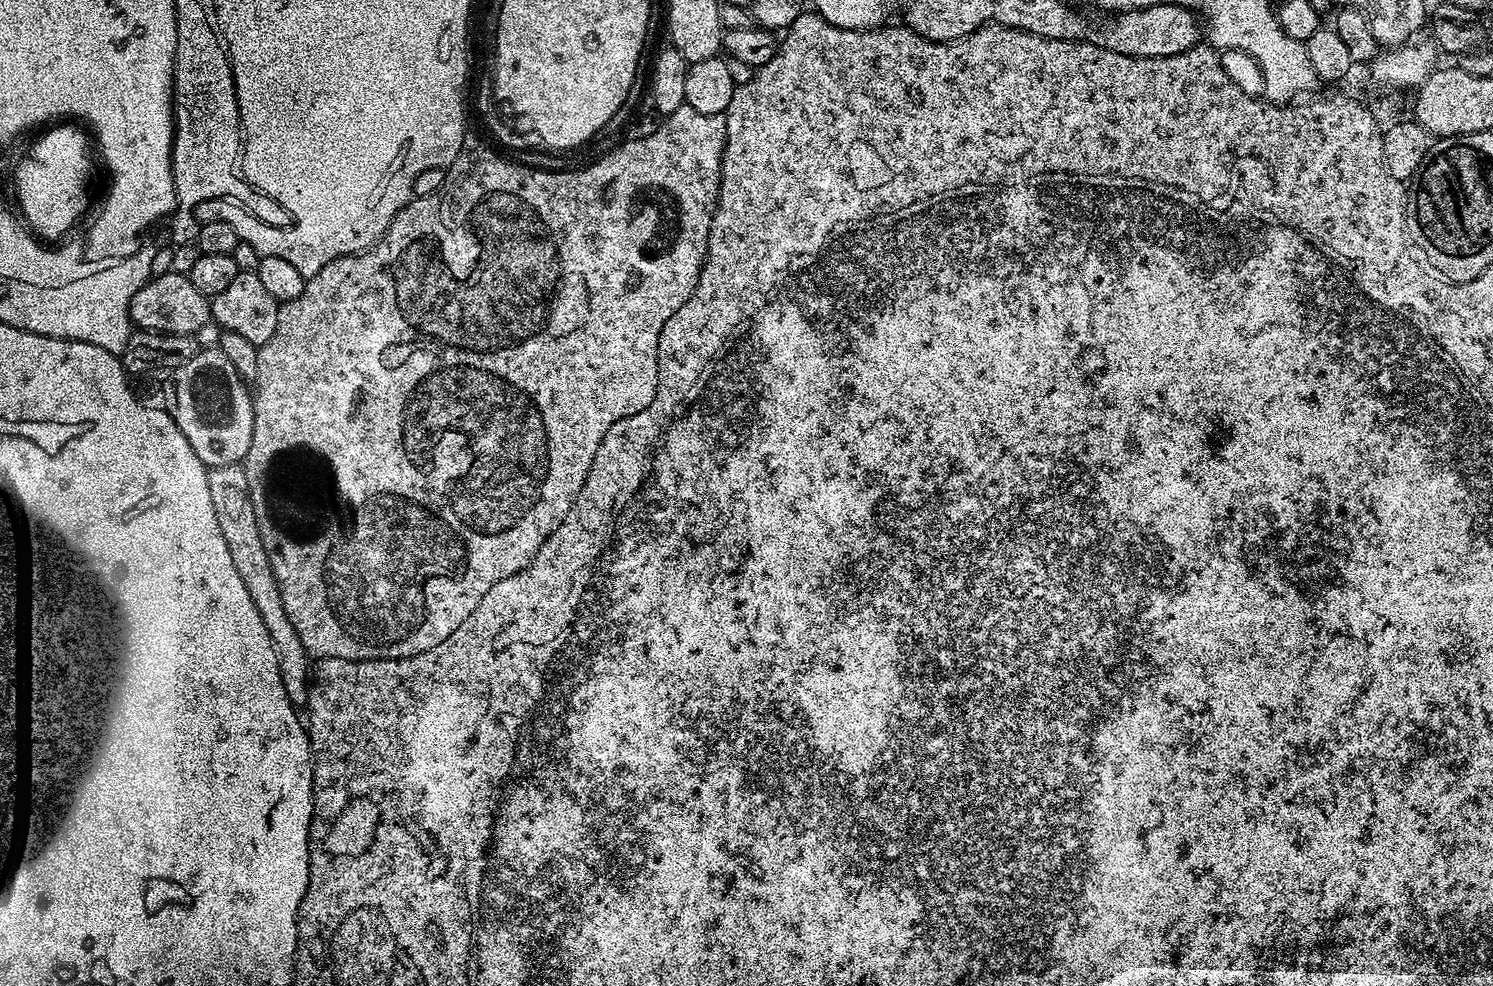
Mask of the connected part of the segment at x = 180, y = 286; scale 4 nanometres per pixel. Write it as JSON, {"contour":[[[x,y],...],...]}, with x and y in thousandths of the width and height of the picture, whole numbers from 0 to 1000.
{"contour":[[[111,274],[108,280],[102,279],[94,292],[91,293],[86,320],[92,334],[97,337],[127,341],[142,324],[142,310],[140,301],[136,300],[125,278]]]}

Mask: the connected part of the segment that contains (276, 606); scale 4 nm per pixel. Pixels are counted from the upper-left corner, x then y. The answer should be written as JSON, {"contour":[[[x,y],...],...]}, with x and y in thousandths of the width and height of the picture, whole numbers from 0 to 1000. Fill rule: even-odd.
{"contour":[[[155,471],[148,475],[139,475],[139,488],[141,489],[141,505],[143,505],[146,533],[153,551],[154,566],[157,574],[159,574],[159,582],[162,582],[162,590],[165,590],[165,598],[167,598],[167,606],[178,635],[178,643],[181,643],[181,651],[184,655],[184,667],[186,667],[186,680],[189,684],[189,696],[192,696],[192,704],[196,714],[206,715],[208,697],[208,666],[205,655],[202,655],[202,647],[200,647],[189,615],[188,595],[184,586],[177,551],[174,545],[173,529],[170,521],[170,509],[167,505],[167,493],[165,489],[163,474],[161,471]]]}

